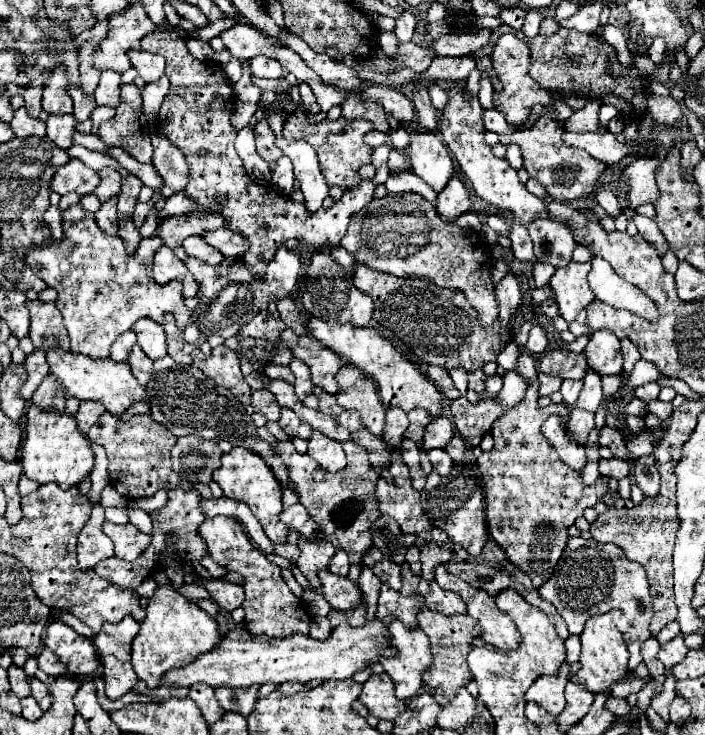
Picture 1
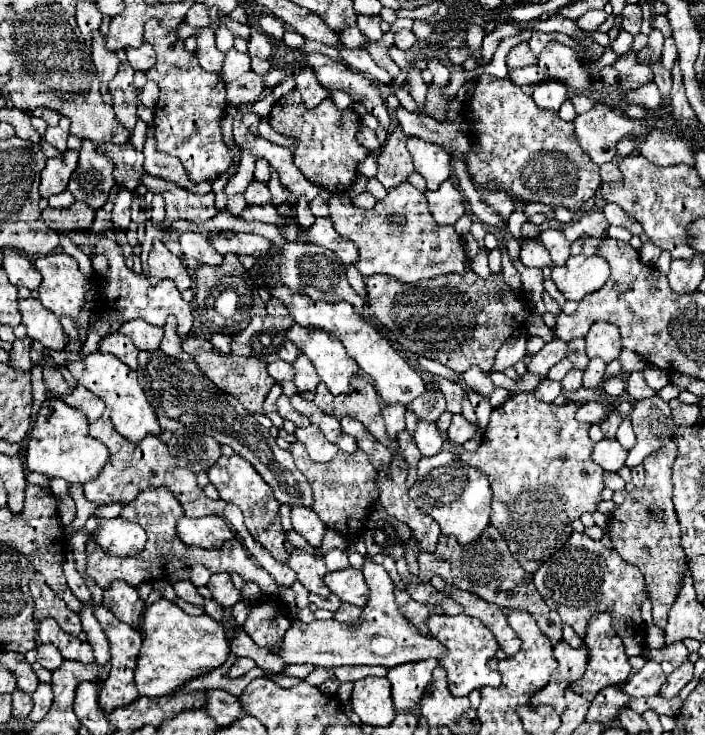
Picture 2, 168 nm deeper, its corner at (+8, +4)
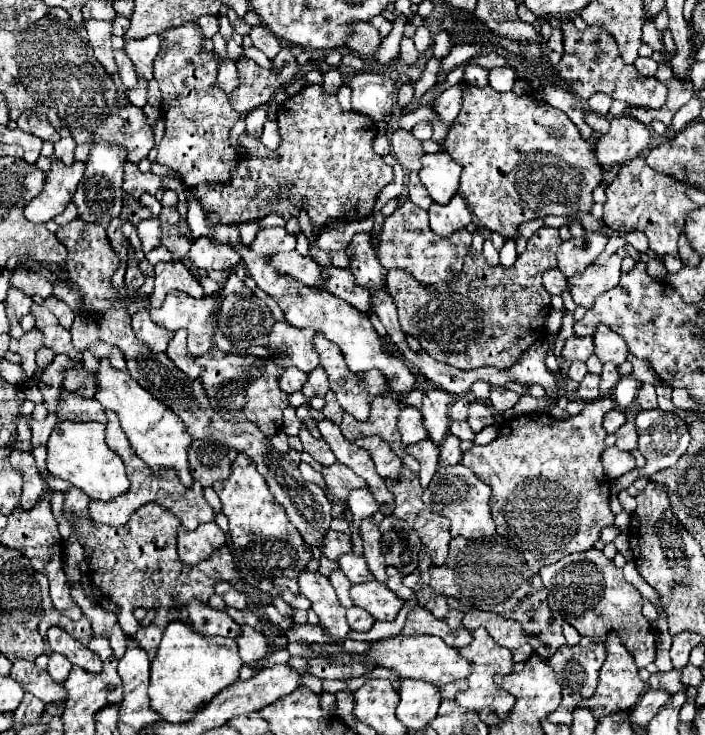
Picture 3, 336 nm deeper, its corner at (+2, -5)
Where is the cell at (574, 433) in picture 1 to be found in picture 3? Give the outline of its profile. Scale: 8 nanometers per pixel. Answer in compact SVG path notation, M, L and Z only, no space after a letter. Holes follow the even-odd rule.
M611 409L611 411L605 415L605 419L603 419L603 427L605 427L607 433L615 433L625 421L627 421L627 419L625 419L623 411L619 411L619 409Z

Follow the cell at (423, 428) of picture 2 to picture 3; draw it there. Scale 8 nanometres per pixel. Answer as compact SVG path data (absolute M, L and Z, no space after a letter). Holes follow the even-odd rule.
M433 389L433 391L427 391L425 393L425 399L423 399L423 407L421 407L421 413L423 413L423 425L427 429L427 439L433 441L437 447L445 441L447 437L447 429L449 429L449 405L451 405L453 397L447 393L447 391L441 391L441 389Z

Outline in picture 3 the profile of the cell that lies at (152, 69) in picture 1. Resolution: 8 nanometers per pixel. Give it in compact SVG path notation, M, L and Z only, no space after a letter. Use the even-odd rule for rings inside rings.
M151 35L139 41L125 39L125 53L133 61L137 75L145 81L153 81L153 59L159 53L159 35Z

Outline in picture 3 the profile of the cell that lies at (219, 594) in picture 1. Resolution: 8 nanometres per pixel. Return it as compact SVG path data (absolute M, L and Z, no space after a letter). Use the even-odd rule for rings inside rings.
M219 583L215 591L217 591L217 595L221 595L221 597L223 597L223 601L225 601L225 605L227 605L227 607L245 609L245 605L247 605L245 595L243 595L243 593L239 593L235 587L231 587L229 583Z

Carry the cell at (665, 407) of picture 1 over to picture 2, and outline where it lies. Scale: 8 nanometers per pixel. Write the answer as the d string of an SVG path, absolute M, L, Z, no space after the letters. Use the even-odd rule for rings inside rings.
M659 396L635 402L629 418L637 436L637 444L633 450L629 450L625 466L635 468L643 464L645 456L651 456L651 452L659 452L667 444L667 440L675 434L675 424L669 404Z

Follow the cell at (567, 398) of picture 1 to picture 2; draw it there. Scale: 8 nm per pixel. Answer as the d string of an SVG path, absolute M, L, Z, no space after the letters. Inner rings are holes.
M571 370L571 372L561 380L561 384L563 384L565 390L579 390L579 388L583 386L581 380L583 380L583 372L581 372L581 370Z

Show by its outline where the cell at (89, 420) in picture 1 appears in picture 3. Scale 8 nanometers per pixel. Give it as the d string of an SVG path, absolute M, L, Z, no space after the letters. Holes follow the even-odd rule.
M61 389L61 399L57 407L57 417L61 421L99 421L107 423L107 415L103 405L97 399L83 399L79 395L71 395Z

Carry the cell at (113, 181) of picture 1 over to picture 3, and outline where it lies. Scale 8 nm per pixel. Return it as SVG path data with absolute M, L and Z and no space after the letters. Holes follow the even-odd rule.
M93 143L89 151L89 159L85 163L85 175L79 181L79 187L73 195L73 203L79 209L79 217L87 223L97 223L109 227L109 221L119 217L121 203L123 203L123 163L125 163L125 149L121 145L107 145L107 143Z

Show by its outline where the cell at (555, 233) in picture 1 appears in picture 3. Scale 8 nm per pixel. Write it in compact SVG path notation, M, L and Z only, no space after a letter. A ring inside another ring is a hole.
M587 231L579 239L569 239L559 245L557 261L559 269L565 277L571 277L577 271L583 271L587 265L593 263L593 259L605 249L607 237L603 233Z

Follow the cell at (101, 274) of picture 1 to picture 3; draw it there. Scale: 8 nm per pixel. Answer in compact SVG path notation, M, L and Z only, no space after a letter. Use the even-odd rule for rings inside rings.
M172 291L163 303L163 307L149 307L151 319L171 333L179 329L187 329L189 353L203 355L213 347L213 329L209 323L209 315L215 309L215 301L207 299L193 299L191 295Z

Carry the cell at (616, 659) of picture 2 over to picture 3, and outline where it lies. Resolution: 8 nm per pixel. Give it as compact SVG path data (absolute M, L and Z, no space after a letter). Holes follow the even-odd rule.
M613 631L607 635L605 647L607 647L607 659L605 659L605 663L601 667L601 673L599 673L599 685L597 685L593 697L579 701L579 707L589 709L595 719L601 719L601 717L605 717L609 713L631 709L637 703L639 695L645 691L645 683L641 681L639 673L637 673L633 657L627 653L627 649L621 645L619 637Z

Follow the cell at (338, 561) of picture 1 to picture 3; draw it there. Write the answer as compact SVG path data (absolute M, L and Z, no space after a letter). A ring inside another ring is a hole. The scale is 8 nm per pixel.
M341 555L339 557L339 569L345 573L345 577L351 581L351 583L367 583L367 581L373 581L369 569L367 569L367 563L363 557L357 557L357 555Z

